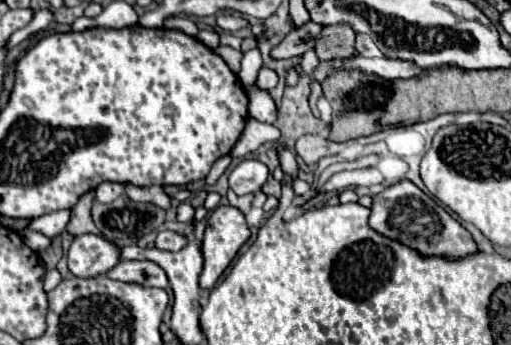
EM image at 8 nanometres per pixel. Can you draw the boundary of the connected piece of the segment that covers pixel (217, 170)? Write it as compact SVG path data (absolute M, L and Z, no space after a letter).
M222 156L220 160L216 160L214 162L214 166L212 166L212 170L210 170L210 174L206 176L206 184L214 184L222 174L224 174L224 170L228 168L228 164L230 164L230 156Z

